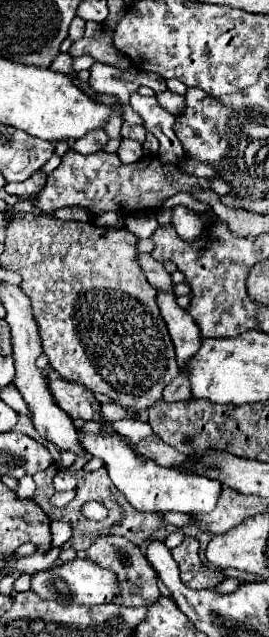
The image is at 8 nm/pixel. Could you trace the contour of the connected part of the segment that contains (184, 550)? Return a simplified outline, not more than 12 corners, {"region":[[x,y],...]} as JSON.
{"region":[[185,537],[171,553],[187,587],[211,589],[225,579],[199,561],[199,541]]}

